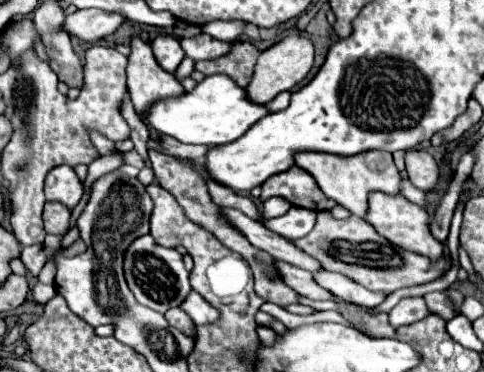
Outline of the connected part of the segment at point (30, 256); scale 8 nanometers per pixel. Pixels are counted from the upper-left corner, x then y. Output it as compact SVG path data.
M35 244L24 247L21 251L21 260L26 268L37 277L47 258L47 249L44 244Z

